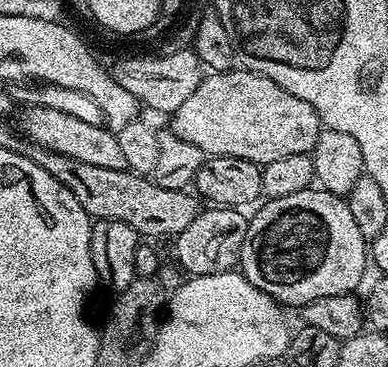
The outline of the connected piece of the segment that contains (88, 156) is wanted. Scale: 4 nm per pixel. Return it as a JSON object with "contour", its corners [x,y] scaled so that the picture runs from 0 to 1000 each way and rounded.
{"contour":[[[70,286],[54,305],[57,324],[41,332],[44,351],[75,387],[88,387],[103,403],[155,414],[155,425],[186,425],[186,436],[216,436],[216,447],[250,447],[258,458],[325,460],[302,362],[273,351],[271,341],[224,338],[137,294]]]}

